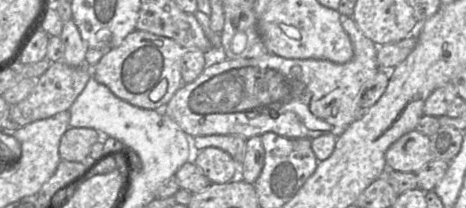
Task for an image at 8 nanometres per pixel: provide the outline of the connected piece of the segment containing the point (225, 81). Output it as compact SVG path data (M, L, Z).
M342 17L342 27L348 34L354 48L353 58L344 64L336 64L328 60L316 59L286 59L267 52L266 54L253 59L221 59L220 61L210 61L203 72L189 84L184 84L166 104L161 106L156 111L163 113L171 118L188 136L209 136L209 135L232 135L241 136L244 139L249 139L254 136L261 136L265 133L275 133L279 136L290 139L315 139L326 134L340 136L345 129L355 121L356 98L369 80L371 80L380 70L377 62L378 46L367 38L357 27L352 17Z

